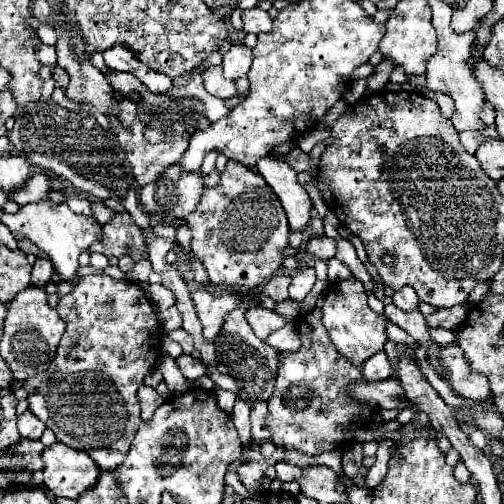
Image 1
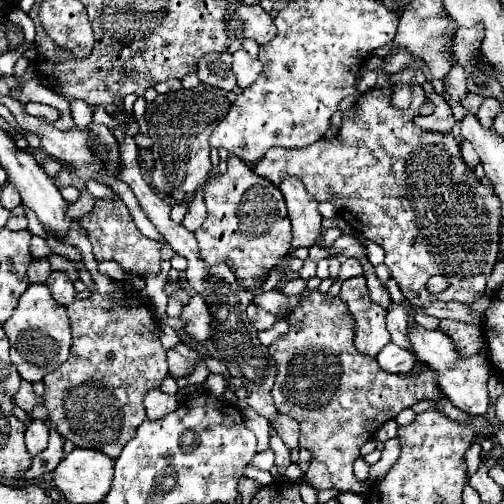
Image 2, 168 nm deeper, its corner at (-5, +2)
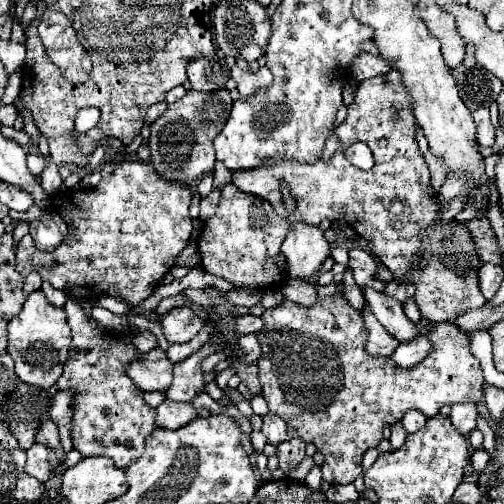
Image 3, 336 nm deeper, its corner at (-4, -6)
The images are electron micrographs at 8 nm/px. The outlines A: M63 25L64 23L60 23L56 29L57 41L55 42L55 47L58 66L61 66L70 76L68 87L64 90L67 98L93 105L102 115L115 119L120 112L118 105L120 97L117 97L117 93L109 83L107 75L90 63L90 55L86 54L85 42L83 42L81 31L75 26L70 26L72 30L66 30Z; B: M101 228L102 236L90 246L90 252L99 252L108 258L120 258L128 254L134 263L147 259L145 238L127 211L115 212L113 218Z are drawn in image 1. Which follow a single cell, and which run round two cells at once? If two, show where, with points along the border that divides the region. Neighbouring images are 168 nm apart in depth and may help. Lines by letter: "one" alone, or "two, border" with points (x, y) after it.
A: one
B: one

